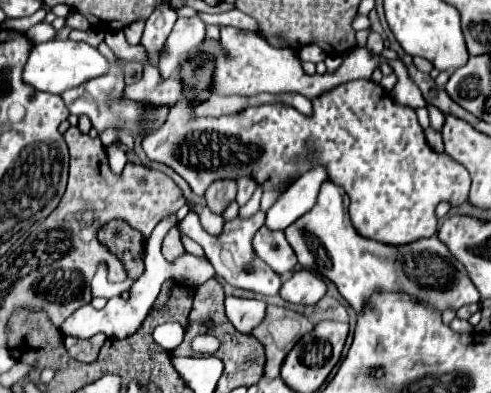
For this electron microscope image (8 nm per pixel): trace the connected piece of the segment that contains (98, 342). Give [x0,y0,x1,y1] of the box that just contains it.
[65,334,107,362]

